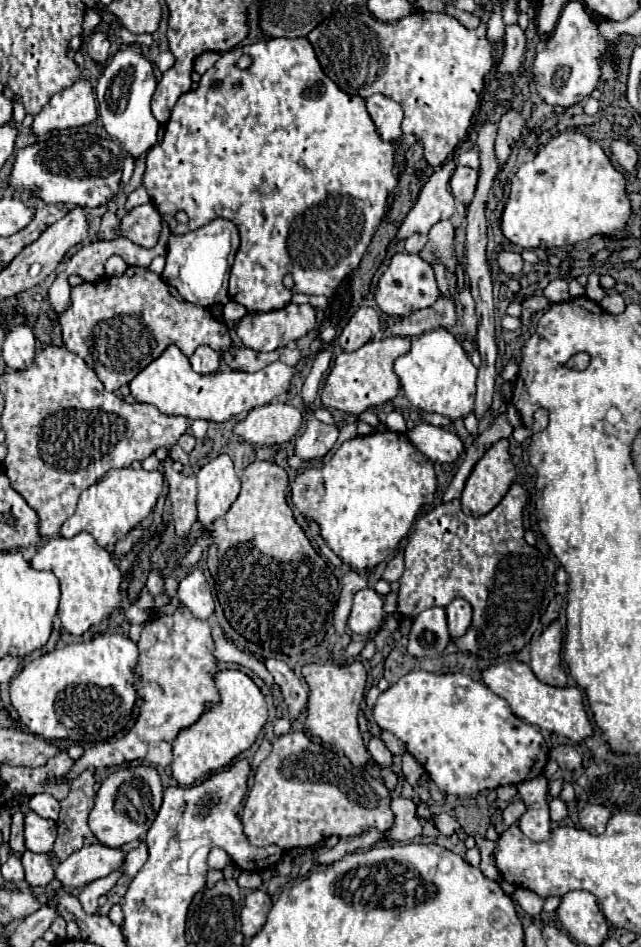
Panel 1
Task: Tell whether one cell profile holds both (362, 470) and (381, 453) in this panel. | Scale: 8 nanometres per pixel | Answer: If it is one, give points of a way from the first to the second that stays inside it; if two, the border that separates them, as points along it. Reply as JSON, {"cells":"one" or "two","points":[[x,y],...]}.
{"cells":"one","points":[[369,468]]}

